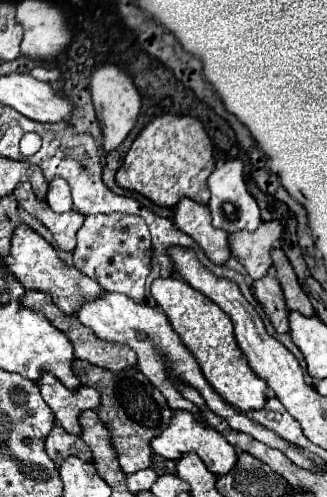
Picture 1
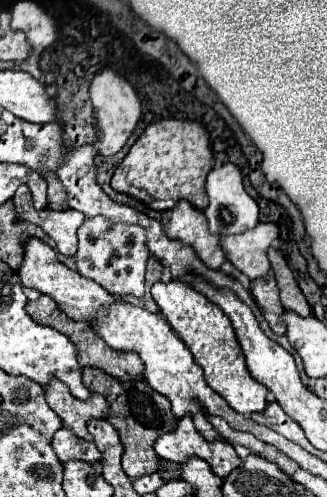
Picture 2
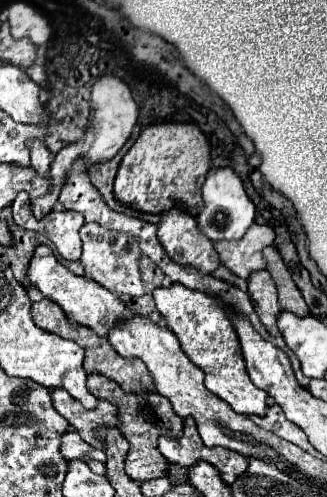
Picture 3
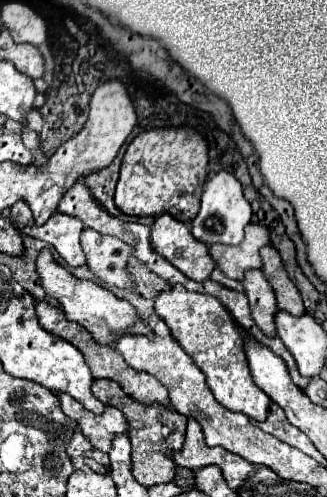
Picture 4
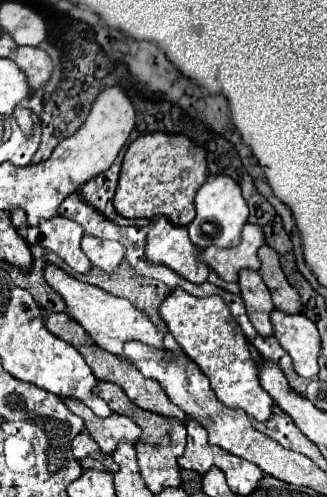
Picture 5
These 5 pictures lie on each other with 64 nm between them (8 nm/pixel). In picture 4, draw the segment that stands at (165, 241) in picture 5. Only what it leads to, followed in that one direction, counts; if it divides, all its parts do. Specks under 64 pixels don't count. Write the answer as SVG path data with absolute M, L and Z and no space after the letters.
M162 214L152 226L152 246L170 264L182 270L192 280L210 278L216 268L214 258L208 252L208 244L192 236L190 224L174 218L172 214Z

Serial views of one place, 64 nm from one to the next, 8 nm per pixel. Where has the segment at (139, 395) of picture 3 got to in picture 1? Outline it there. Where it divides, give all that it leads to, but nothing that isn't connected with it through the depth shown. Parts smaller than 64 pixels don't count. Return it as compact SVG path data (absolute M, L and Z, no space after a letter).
M74 360L72 370L80 384L92 386L100 392L100 406L96 412L110 432L110 442L116 450L120 468L124 472L138 472L142 468L148 468L152 462L150 440L158 436L172 418L172 410L166 408L164 396L150 384L150 380L142 372L138 372L136 366L130 366L122 372L112 372L108 368L98 368L88 362Z

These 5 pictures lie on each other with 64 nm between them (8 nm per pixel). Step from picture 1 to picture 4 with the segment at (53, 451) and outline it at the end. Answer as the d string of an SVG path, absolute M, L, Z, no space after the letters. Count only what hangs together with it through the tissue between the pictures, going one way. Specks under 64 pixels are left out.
M76 430L76 432L72 434L72 438L70 438L68 446L66 446L66 454L68 454L72 460L74 460L74 458L86 458L86 456L92 456L96 462L100 462L100 464L104 464L104 466L110 464L108 456L106 456L104 452L92 448L92 444L82 436L80 430Z

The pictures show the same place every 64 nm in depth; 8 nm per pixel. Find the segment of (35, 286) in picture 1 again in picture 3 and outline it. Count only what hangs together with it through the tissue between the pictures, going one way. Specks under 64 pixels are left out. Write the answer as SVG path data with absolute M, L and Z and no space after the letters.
M36 246L34 254L32 254L32 260L28 264L26 278L46 298L54 300L66 312L68 320L78 322L78 324L86 324L98 336L106 336L108 328L112 328L112 320L120 320L120 316L124 316L124 312L126 312L126 306L122 304L120 298L116 298L112 292L108 292L98 282L94 282L90 278L84 278L84 276L72 274L68 268L64 268L56 260L56 256L52 254L52 250L48 246Z

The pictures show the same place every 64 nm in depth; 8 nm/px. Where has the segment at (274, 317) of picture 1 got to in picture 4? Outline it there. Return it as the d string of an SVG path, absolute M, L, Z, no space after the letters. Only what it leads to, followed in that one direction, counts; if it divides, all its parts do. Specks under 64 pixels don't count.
M248 270L244 278L244 290L250 300L250 310L252 318L256 318L256 324L266 336L276 336L276 326L274 326L274 316L278 312L276 306L276 296L266 280L262 270Z

